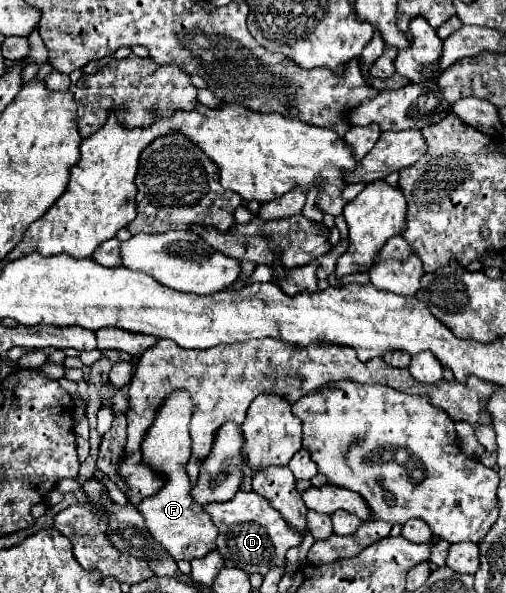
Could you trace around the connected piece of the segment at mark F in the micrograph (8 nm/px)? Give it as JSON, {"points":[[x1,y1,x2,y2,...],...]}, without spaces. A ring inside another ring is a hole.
{"points":[[172,391,168,399,164,399,162,407,156,409,156,419,152,421,152,427,144,433,142,439,142,463,162,475,164,485,158,491,158,495,150,495,148,499,142,499,142,503,136,507,144,521,148,531,158,539,168,553,180,561,192,561,198,557,208,555,216,549,216,525,212,523,212,517,204,513,202,505,196,503,190,495,190,479,186,473,186,463,190,459,190,415,192,415,192,399,184,391]]}

